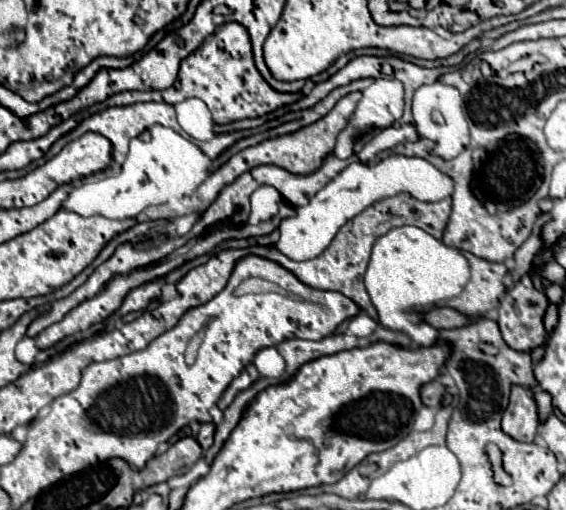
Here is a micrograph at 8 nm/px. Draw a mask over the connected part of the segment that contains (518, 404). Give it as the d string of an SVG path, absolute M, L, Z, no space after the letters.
M513 385L509 405L503 413L501 429L515 441L531 443L537 433L537 427L539 427L539 417L531 393L525 387Z

